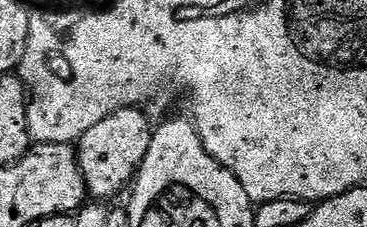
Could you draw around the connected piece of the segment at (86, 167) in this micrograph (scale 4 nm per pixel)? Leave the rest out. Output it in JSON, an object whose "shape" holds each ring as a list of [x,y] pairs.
{"shape":[[[139,108],[123,109],[117,113],[112,113],[106,119],[102,119],[102,123],[90,127],[90,131],[86,131],[86,135],[80,137],[78,142],[80,170],[84,176],[84,188],[89,198],[116,197],[124,188],[124,192],[129,188],[130,182],[139,173],[140,165],[144,162],[144,156],[152,142],[154,125],[153,122],[150,123],[148,120],[150,120],[149,114]]]}

